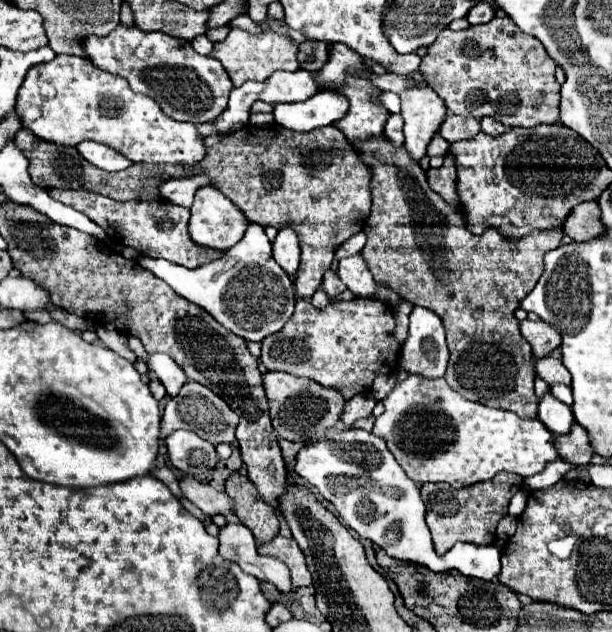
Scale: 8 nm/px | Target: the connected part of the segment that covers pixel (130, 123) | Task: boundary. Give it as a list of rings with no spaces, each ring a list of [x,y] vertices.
[[[56,55],[48,63],[38,63],[28,71],[28,77],[24,79],[20,91],[18,91],[18,103],[16,113],[22,121],[22,127],[32,131],[36,137],[64,145],[74,147],[86,139],[98,141],[102,145],[108,145],[120,155],[126,155],[126,159],[134,163],[184,163],[184,161],[200,161],[204,157],[204,145],[202,135],[196,133],[194,123],[180,123],[162,113],[158,103],[154,103],[148,95],[134,93],[126,79],[118,75],[110,75],[98,67],[94,67],[86,57],[76,55]]]

